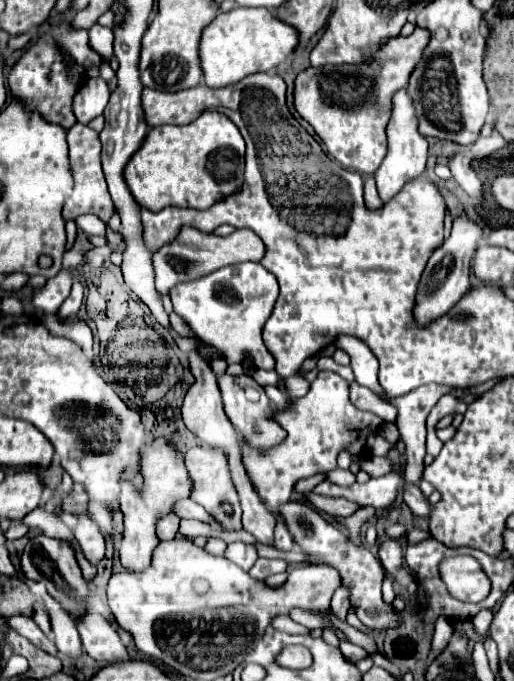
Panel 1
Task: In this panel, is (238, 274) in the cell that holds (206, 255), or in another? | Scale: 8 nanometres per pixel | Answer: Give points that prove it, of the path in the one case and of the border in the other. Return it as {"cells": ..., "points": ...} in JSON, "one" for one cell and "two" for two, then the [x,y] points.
{"cells":"two","points":[[170,295],[173,287],[178,286],[178,284],[195,282],[216,270],[220,270],[220,268],[249,261],[260,263]]}

